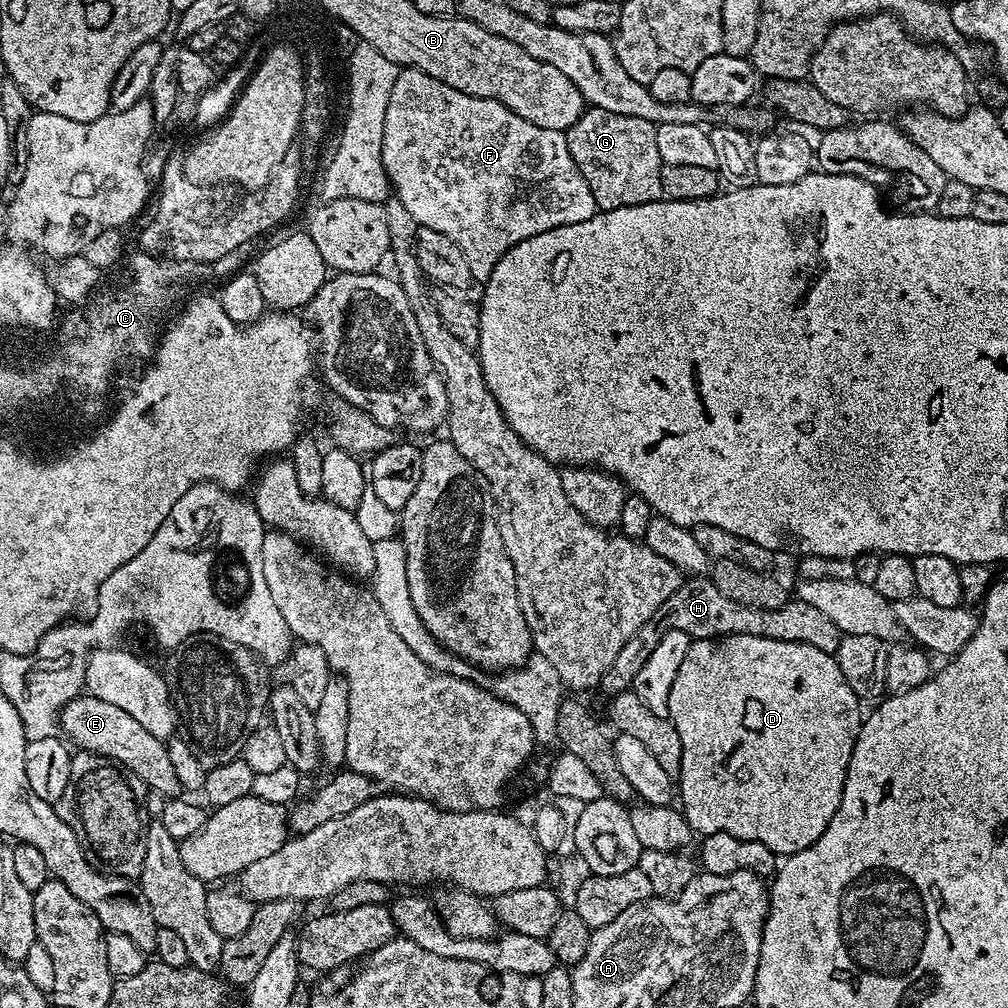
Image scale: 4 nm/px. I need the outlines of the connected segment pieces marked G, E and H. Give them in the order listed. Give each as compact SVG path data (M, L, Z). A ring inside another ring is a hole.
M590 106L579 116L578 122L568 128L565 136L571 158L586 178L599 211L609 212L663 197L656 125L646 118Z
M81 694L65 704L58 713L58 724L64 727L63 735L79 751L93 752L115 762L125 773L133 772L148 788L153 788L160 798L180 798L185 795L184 784L180 781L180 772L168 753L168 748L161 737L150 734L150 730L142 727L142 722L130 718L126 710L114 706L111 702L102 702L102 698L94 698Z
M688 578L680 583L678 590L650 614L650 619L622 646L618 658L614 658L614 666L606 670L606 674L600 680L599 691L608 692L609 697L618 695L619 692L627 692L634 682L634 674L638 674L642 662L650 658L654 646L658 646L658 638L670 630L682 630L693 640L714 640L721 636L737 636L738 634L750 634L758 638L774 638L782 642L798 642L806 646L814 646L814 650L836 653L842 634L826 614L820 613L814 606L792 598L787 604L774 610L762 610L754 606L742 606L742 602L734 602L730 598L718 594L718 586L714 586L708 578Z

